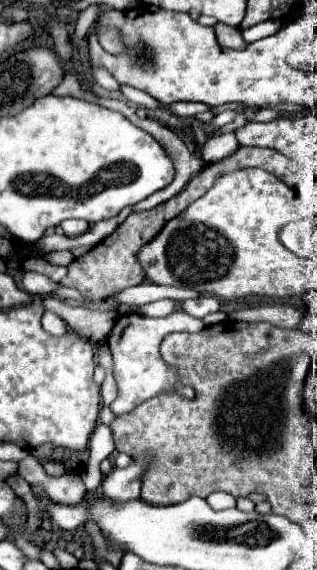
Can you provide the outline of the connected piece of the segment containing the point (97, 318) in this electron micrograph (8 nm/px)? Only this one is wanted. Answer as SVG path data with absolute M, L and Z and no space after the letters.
M43 297L45 309L57 313L75 333L93 341L105 341L107 333L111 333L117 313L115 311L91 311L85 307L71 307L63 299Z

